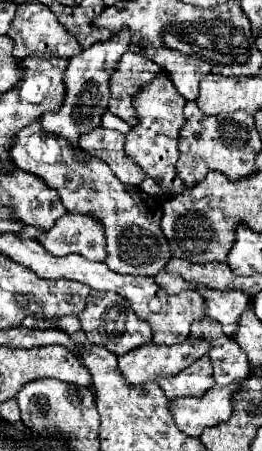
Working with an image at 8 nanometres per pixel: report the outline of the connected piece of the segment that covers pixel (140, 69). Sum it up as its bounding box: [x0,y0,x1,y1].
[109,50,161,126]

